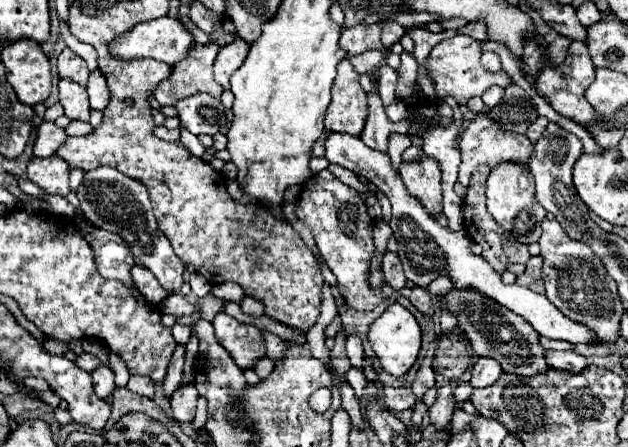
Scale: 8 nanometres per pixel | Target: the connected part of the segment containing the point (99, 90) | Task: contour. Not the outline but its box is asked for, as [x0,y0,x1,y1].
[87,70,109,110]

